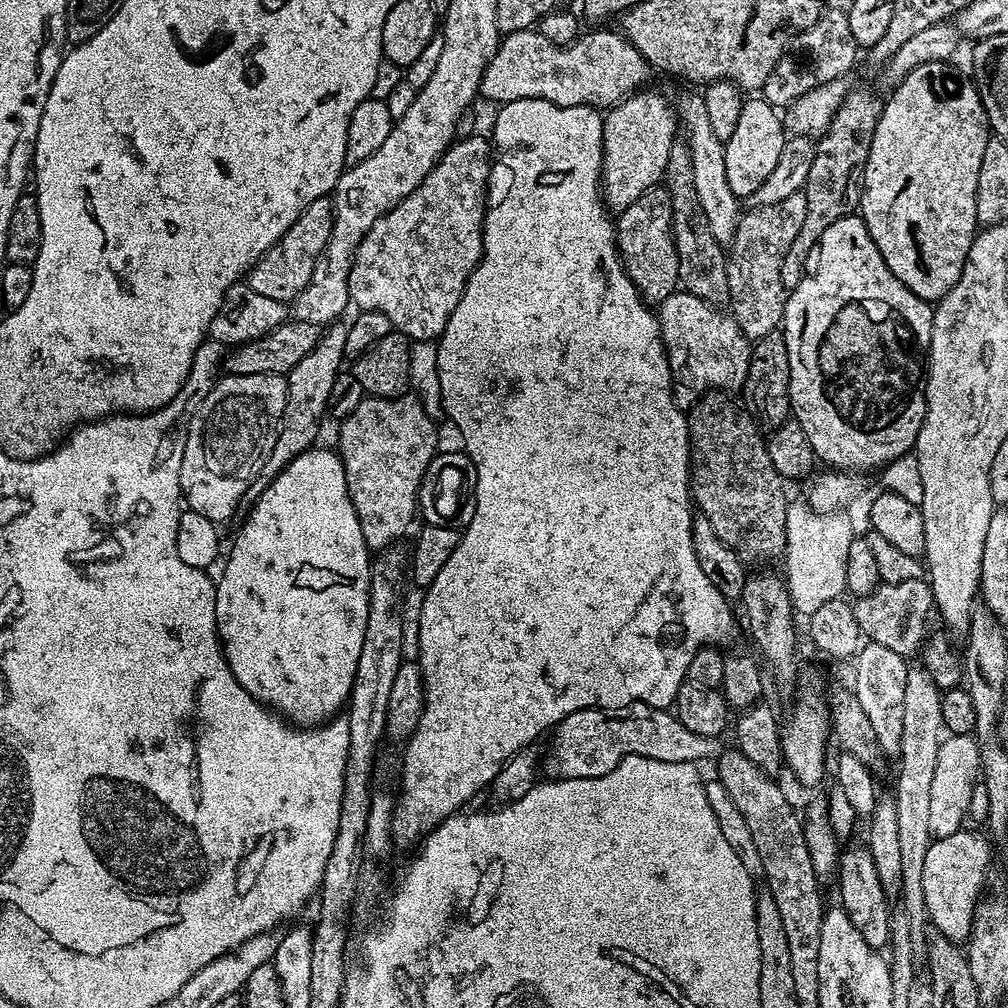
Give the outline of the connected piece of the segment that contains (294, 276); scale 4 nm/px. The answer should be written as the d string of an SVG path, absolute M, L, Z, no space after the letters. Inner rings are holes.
M328 196L318 198L306 206L306 210L282 234L282 238L267 252L262 259L246 273L246 282L254 294L262 294L266 298L278 298L292 302L310 282L314 274L315 263L324 255L332 228L332 202Z

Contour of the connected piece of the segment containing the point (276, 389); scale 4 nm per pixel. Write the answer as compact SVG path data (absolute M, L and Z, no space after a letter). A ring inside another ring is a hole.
M274 374L225 375L217 380L210 394L206 394L206 398L195 405L186 429L180 471L182 500L191 511L202 514L202 518L207 520L223 522L235 514L236 507L244 504L244 495L250 482L254 482L270 450L274 450L282 410L286 410L287 385L287 379L284 376Z

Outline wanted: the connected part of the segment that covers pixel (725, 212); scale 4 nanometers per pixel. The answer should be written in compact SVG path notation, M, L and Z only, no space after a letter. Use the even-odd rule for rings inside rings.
M703 95L684 96L680 104L678 100L678 120L690 146L690 158L694 162L694 187L698 189L698 199L702 201L702 210L706 210L710 230L714 238L718 238L720 244L731 245L742 215L741 201L734 194L734 190L730 190L730 181L726 179L724 141L718 139L713 128L710 127L710 117L706 115Z

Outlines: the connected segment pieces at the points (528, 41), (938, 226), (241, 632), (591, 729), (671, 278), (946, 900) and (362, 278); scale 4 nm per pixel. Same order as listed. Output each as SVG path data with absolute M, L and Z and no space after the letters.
M539 30L507 33L482 74L480 96L493 100L496 106L526 98L548 100L551 104L562 106L590 104L597 110L607 110L613 104L619 104L643 85L640 83L647 78L650 65L644 55L619 31L587 32L577 36L570 44L550 42L550 38L543 36Z
M934 60L919 64L910 74L906 74L903 80L895 85L896 88L884 102L882 118L878 118L878 126L874 130L874 138L870 142L870 154L864 167L864 182L860 193L859 215L863 216L866 226L870 230L870 238L874 238L874 246L882 254L886 266L903 284L907 286L918 298L929 302L939 302L948 291L958 282L958 278L964 269L964 263L968 257L968 251L972 245L972 239L976 236L978 225L976 222L976 195L978 194L978 170L982 170L982 153L986 150L986 142L990 139L988 127L988 115L980 101L980 91L975 83L967 75L963 76L952 62Z
M313 446L307 448L290 466L286 466L270 482L268 489L256 499L255 504L247 509L248 517L228 552L228 561L220 572L216 585L216 610L214 613L214 631L220 641L220 647L238 682L255 700L267 704L269 708L280 713L285 720L296 726L315 726L333 719L336 711L347 705L352 695L352 683L358 670L358 654L362 654L362 638L366 638L366 618L370 602L370 582L372 581L372 560L366 538L362 538L362 526L346 486L346 470L340 461L339 451Z
M630 704L627 708L583 708L574 714L563 716L551 736L552 745L548 748L548 757L543 757L542 768L545 773L549 772L549 777L557 780L605 776L610 774L610 770L619 769L630 756L658 758L660 764L686 762L693 765L696 760L715 761L722 751L721 737L694 734L669 709L652 708L648 704Z
M657 186L646 190L646 194L642 194L642 198L638 198L638 202L626 206L626 210L615 217L614 223L616 248L620 251L620 261L624 263L624 269L636 283L641 295L647 301L659 302L666 299L670 293L677 291L680 284L680 271L678 270L678 250L672 233L672 206L668 189Z
M959 830L949 837L933 839L928 849L923 849L922 887L926 910L935 926L955 942L967 941L971 934L972 915L977 900L985 887L985 876L993 863L989 837L983 831Z
M468 136L465 140L457 139L452 147L444 153L444 157L435 165L433 170L424 178L423 182L410 192L404 200L400 201L394 209L382 215L382 217L373 224L362 240L354 254L354 260L349 272L349 296L351 303L359 311L383 312L393 326L393 329L403 334L411 341L439 339L442 330L445 329L446 322L449 321L450 315L453 314L459 298L462 296L462 290L469 280L470 274L476 268L481 254L484 252L484 214L487 208L487 181L491 168L490 144L487 139L480 136Z

